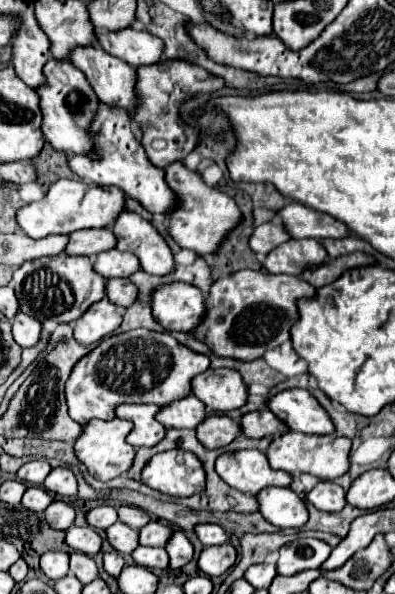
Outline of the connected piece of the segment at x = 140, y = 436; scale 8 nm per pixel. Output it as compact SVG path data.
M123 404L117 406L115 416L121 420L129 420L133 422L133 430L127 436L127 442L131 446L153 446L157 442L161 442L161 438L165 436L165 426L157 424L155 414L157 414L159 406L153 404Z

